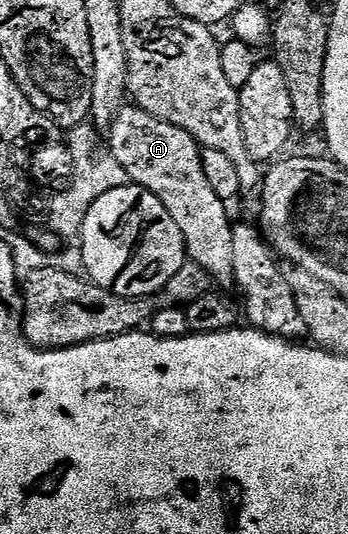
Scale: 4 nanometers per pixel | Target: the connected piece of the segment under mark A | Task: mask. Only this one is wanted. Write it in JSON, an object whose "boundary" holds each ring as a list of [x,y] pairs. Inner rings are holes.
{"boundary":[[[126,104],[116,114],[108,127],[107,146],[113,157],[127,170],[130,183],[142,186],[145,190],[161,198],[161,203],[171,212],[171,220],[179,224],[181,235],[185,241],[185,253],[188,261],[199,263],[218,282],[233,282],[233,235],[234,223],[229,222],[230,207],[219,196],[215,196],[215,188],[211,188],[207,175],[203,172],[201,159],[202,147],[196,139],[181,127],[161,121],[149,115],[136,104]]]}

